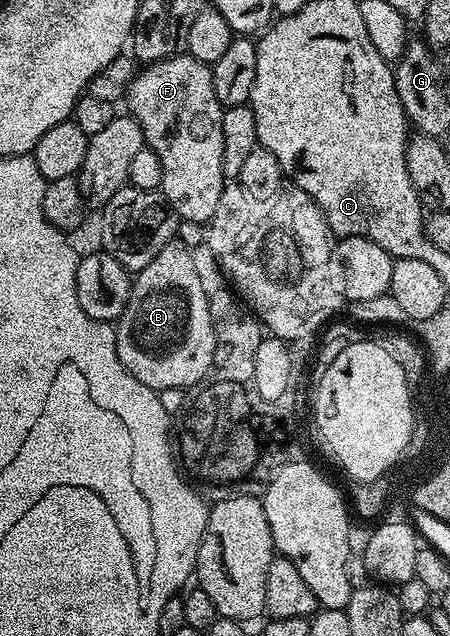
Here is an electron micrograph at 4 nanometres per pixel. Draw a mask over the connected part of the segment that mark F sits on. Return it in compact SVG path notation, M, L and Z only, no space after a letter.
M177 54L159 60L157 64L141 67L135 73L126 95L127 111L142 126L144 143L162 158L162 182L159 191L181 221L207 225L218 210L218 198L226 186L222 170L222 114L225 107L214 94L214 78L209 65L198 62L187 54Z

